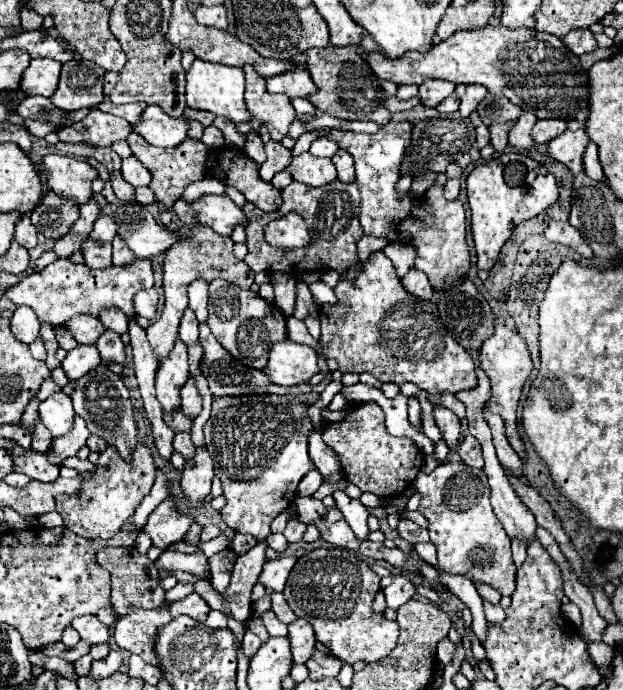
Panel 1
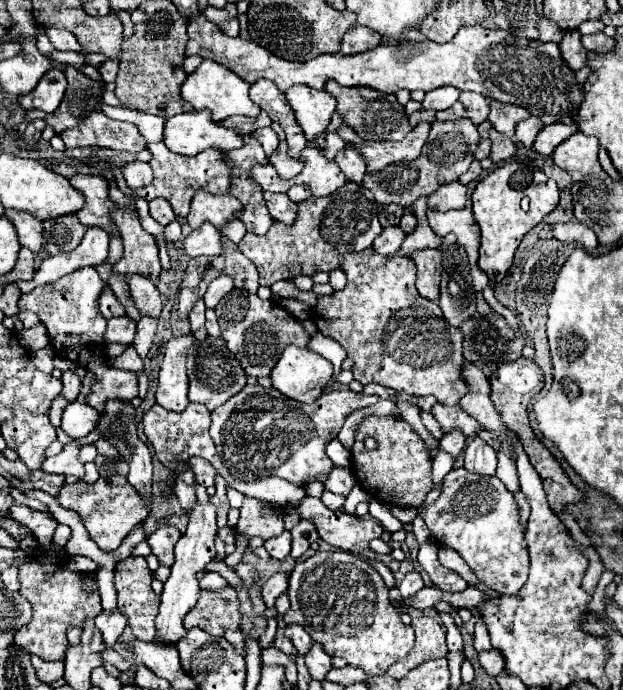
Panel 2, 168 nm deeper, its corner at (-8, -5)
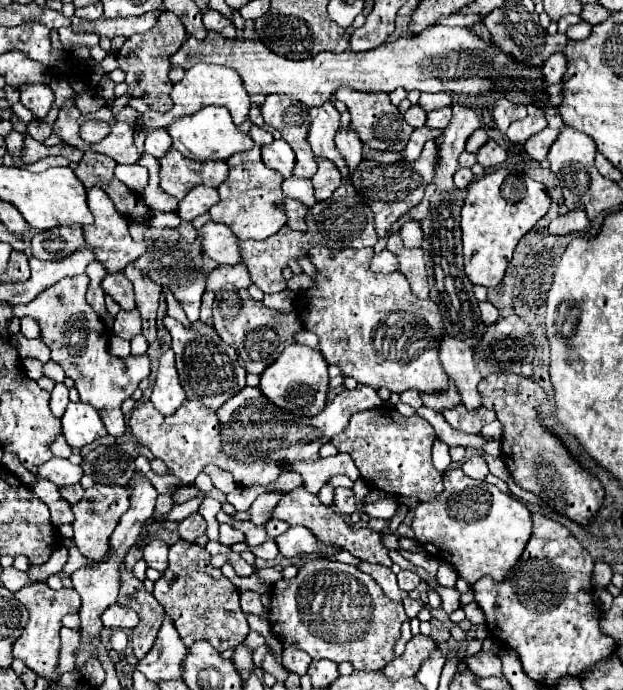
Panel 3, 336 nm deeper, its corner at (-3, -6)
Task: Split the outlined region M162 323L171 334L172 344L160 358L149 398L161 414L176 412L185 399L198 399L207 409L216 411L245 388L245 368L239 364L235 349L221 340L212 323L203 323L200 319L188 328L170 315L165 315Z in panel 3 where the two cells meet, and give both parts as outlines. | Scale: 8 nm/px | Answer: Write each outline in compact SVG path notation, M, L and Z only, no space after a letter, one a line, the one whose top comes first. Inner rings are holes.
M165 315L162 323L171 334L171 349L186 399L198 399L207 409L216 411L245 388L245 368L239 364L235 349L221 340L212 323L203 323L200 319L188 328L170 315Z
M172 349L164 351L160 358L153 392L150 395L149 399L154 408L163 415L171 415L185 403L186 394L180 384Z

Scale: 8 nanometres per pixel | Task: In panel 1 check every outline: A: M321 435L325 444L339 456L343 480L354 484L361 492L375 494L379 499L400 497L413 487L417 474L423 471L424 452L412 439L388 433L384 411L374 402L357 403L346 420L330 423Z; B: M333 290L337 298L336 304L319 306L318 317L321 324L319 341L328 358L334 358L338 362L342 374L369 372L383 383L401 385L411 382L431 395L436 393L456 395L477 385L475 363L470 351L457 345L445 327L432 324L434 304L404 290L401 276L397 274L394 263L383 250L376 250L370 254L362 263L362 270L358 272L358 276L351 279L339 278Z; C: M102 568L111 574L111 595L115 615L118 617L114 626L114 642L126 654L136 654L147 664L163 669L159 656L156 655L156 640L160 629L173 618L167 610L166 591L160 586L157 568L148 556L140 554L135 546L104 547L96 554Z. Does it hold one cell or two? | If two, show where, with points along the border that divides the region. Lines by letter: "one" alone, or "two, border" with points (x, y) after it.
A: one
B: one
C: two, border (165, 606), (149, 609), (132, 608), (128, 613), (118, 618)

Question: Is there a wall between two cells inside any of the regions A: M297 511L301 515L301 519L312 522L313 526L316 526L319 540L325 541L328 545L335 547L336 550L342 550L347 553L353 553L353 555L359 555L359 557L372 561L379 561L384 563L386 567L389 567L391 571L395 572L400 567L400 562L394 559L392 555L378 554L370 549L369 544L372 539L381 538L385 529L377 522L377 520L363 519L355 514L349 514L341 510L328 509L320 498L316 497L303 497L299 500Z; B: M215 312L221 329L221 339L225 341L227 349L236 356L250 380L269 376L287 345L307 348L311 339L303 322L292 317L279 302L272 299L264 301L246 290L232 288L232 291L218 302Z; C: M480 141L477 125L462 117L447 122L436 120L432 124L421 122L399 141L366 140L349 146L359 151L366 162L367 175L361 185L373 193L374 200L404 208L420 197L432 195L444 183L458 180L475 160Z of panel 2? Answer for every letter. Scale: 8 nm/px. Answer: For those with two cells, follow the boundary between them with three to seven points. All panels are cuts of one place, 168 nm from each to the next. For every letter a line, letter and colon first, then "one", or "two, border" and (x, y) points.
A: one
B: one
C: two, border (431, 124), (427, 139), (416, 157), (408, 161), (390, 163), (374, 174), (367, 174)

